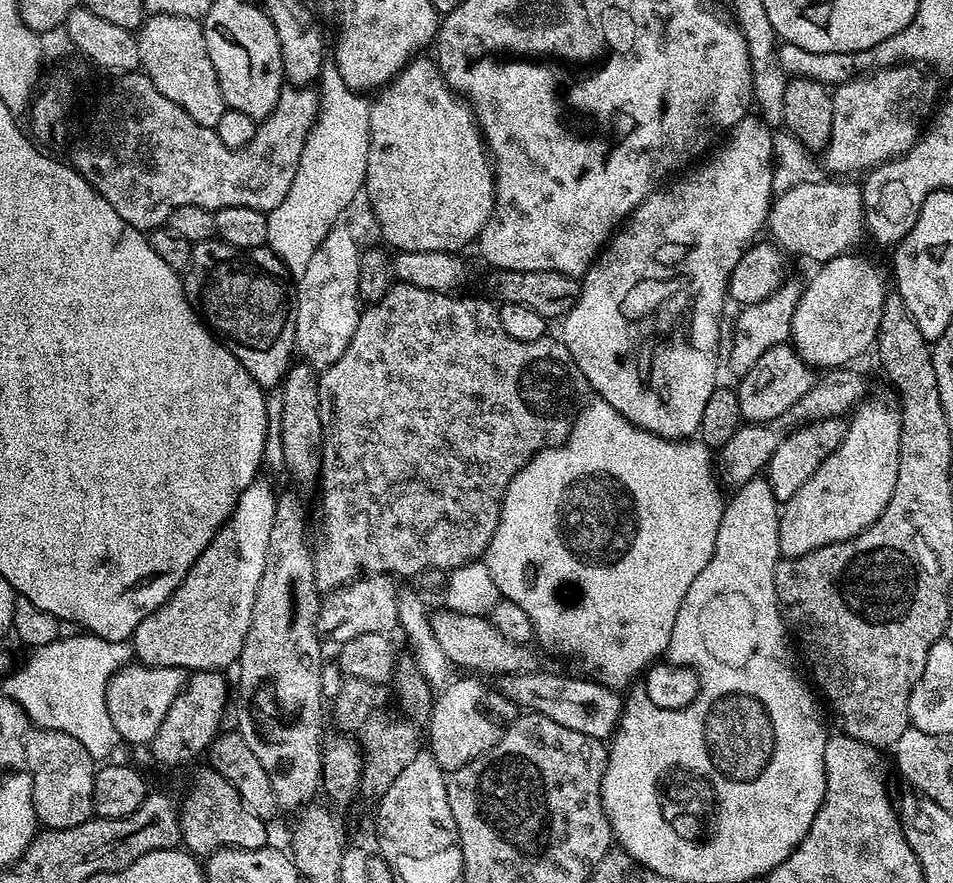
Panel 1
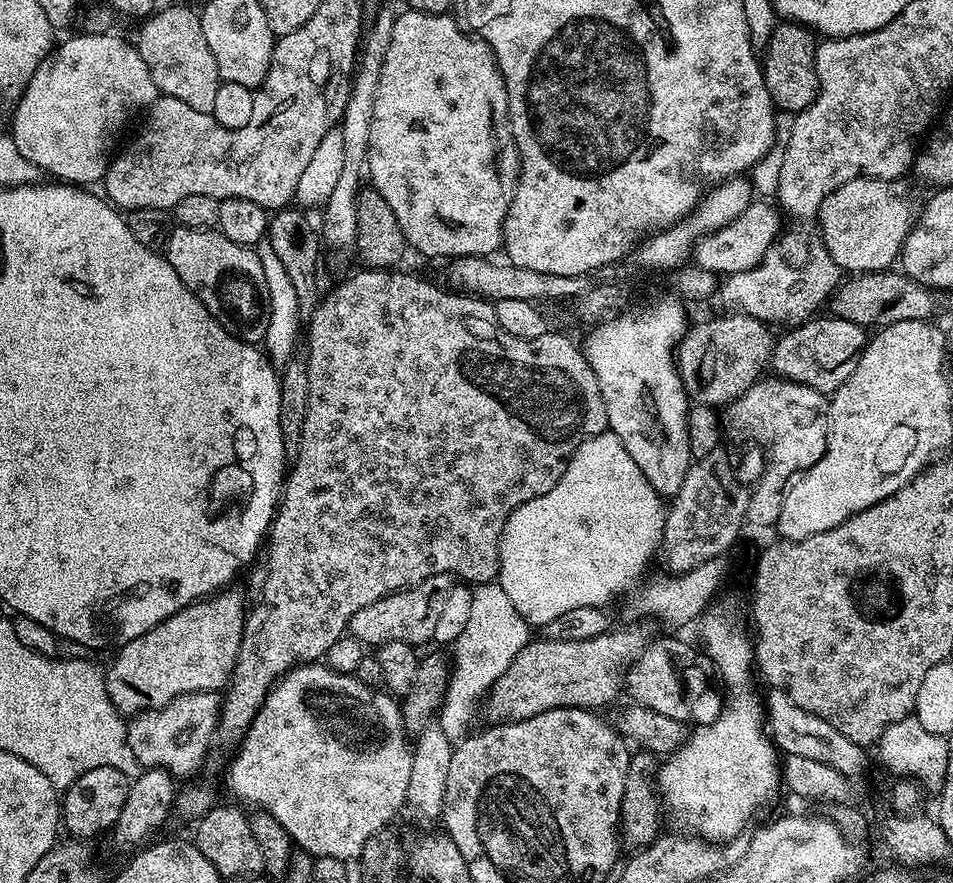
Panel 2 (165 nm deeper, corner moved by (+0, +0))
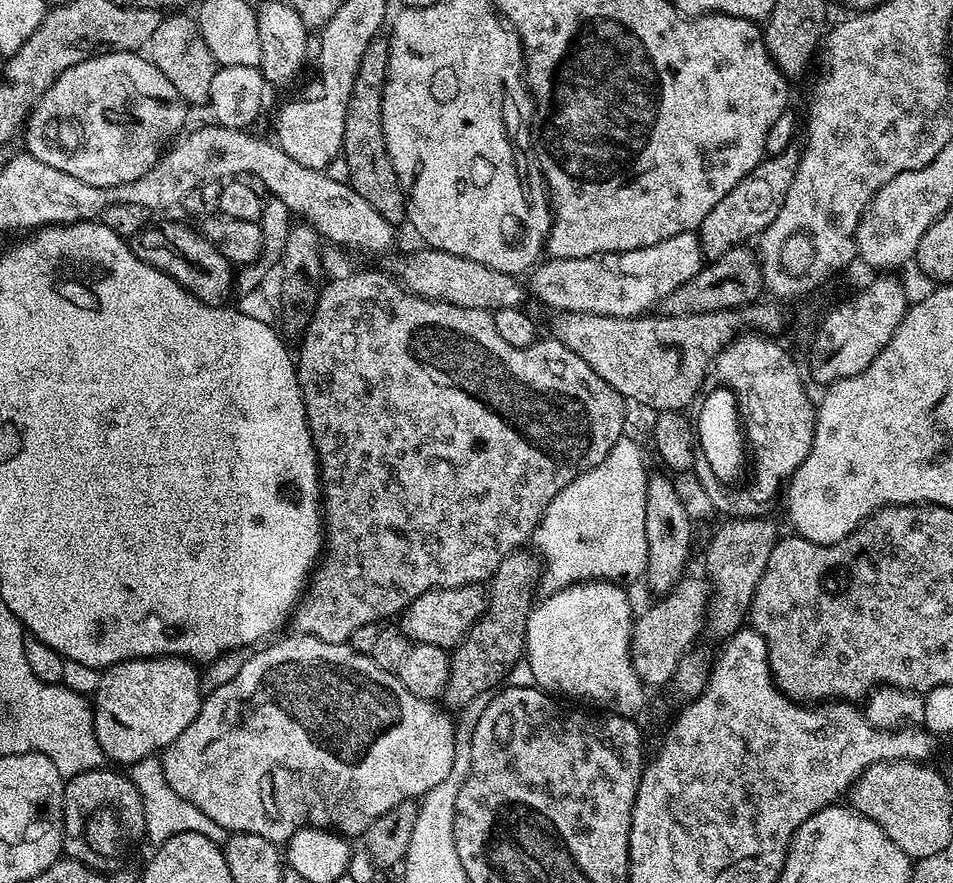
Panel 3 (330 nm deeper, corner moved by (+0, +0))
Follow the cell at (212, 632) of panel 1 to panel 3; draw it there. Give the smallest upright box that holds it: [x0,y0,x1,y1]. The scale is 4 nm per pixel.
[92,656,202,766]

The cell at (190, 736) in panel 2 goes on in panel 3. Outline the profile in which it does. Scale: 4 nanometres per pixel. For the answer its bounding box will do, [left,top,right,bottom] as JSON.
[159,635,457,846]

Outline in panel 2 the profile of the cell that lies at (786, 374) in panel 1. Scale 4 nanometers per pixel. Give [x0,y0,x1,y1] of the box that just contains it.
[770,314,870,394]

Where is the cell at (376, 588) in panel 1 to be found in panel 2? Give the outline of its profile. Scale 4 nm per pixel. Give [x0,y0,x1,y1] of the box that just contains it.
[348,574,453,646]

